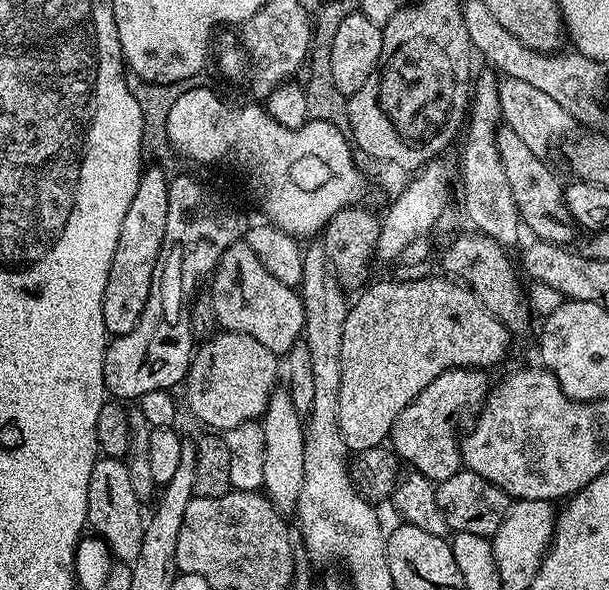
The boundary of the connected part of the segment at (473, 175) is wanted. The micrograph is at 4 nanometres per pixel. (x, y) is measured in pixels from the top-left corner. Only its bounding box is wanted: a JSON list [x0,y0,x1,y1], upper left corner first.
[462,69,522,249]

